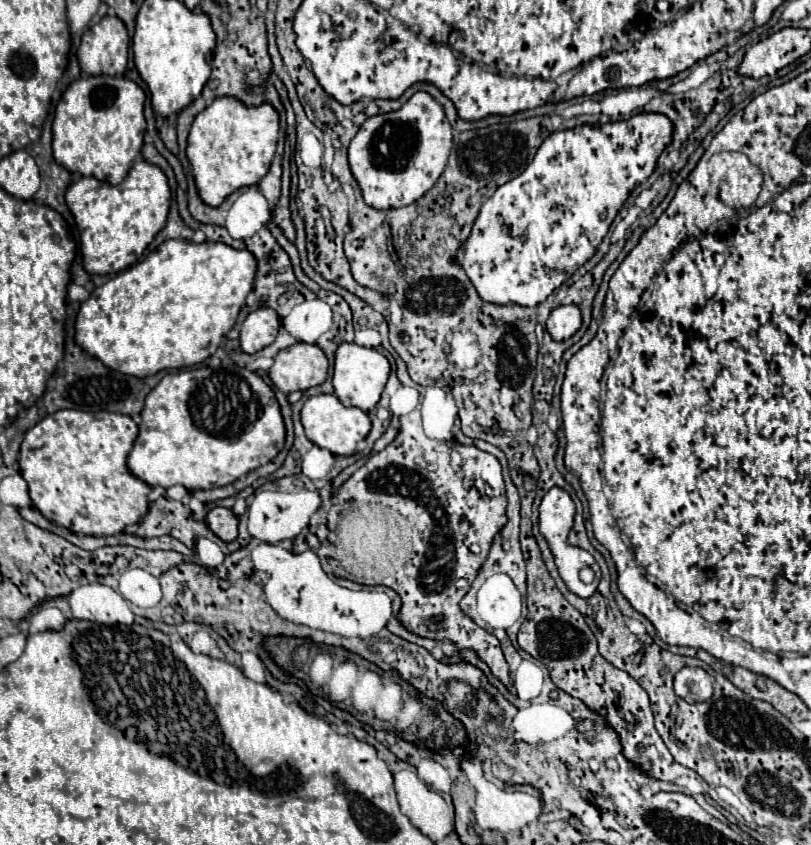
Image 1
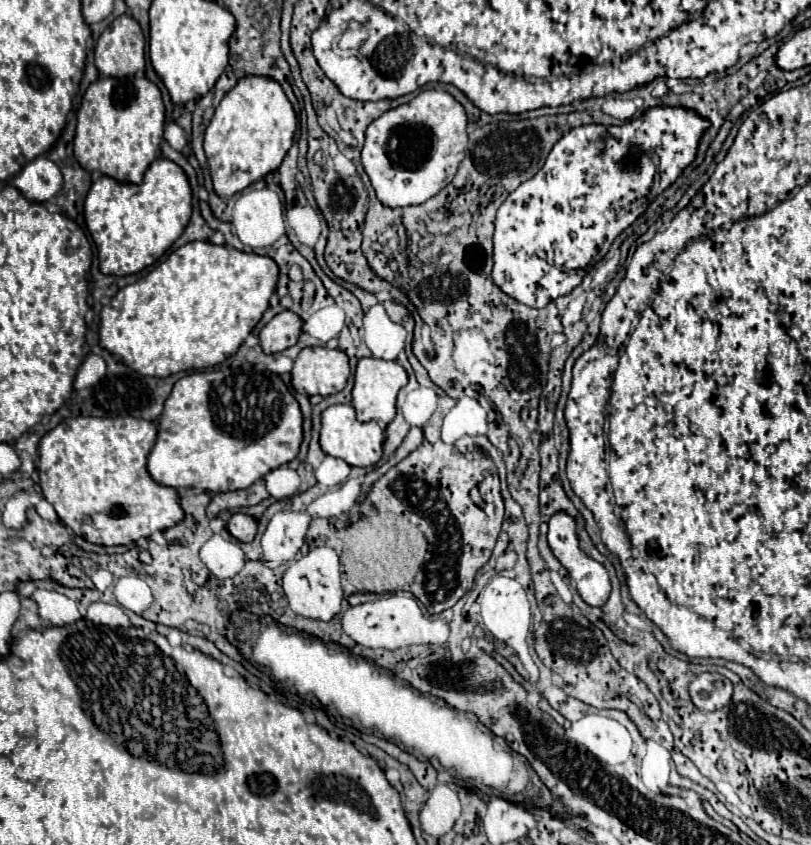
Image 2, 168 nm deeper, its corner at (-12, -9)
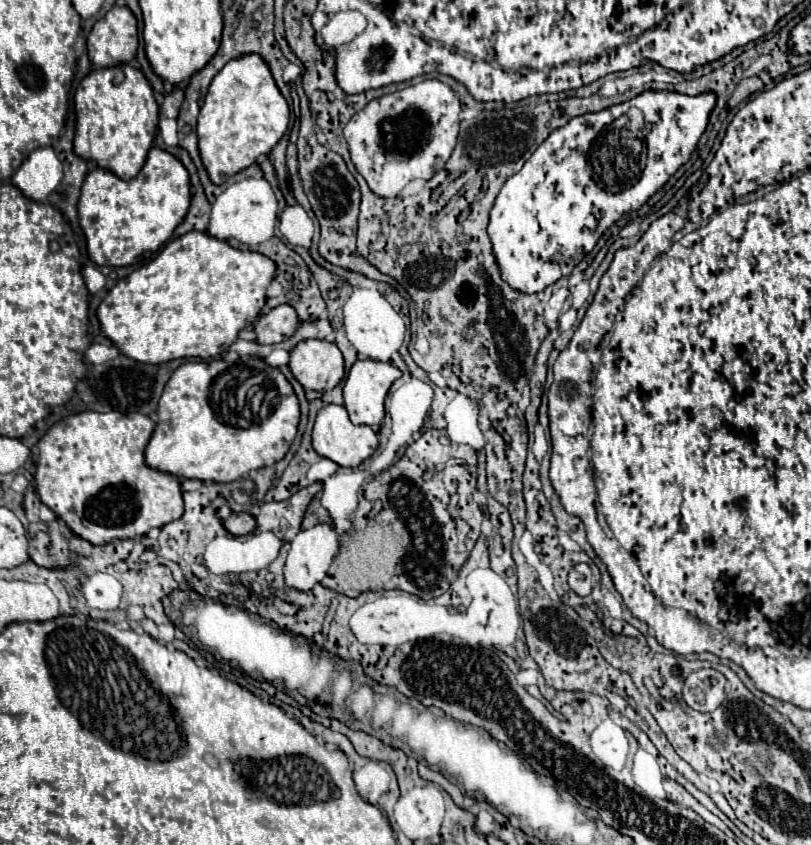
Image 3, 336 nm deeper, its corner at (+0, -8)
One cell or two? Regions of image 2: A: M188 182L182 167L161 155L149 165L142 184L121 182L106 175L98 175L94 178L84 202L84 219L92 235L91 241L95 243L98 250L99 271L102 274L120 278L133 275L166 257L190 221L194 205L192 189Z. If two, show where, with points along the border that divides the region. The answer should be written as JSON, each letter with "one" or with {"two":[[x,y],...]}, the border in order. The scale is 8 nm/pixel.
{"A":"one"}

